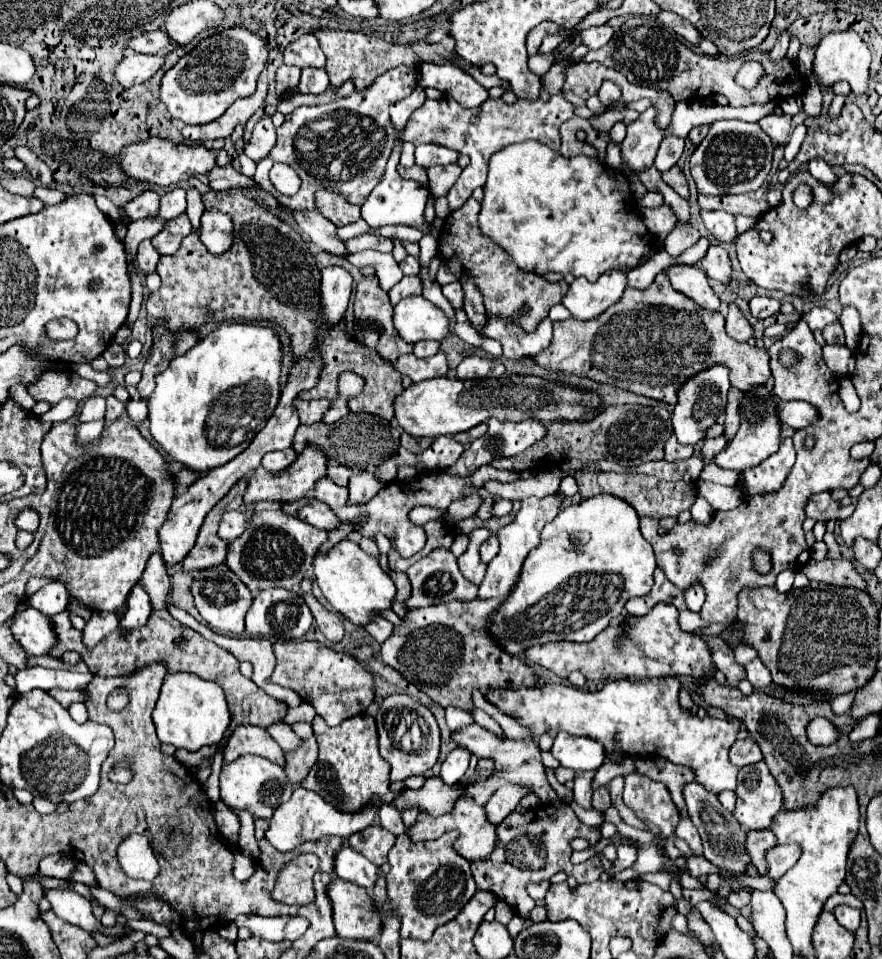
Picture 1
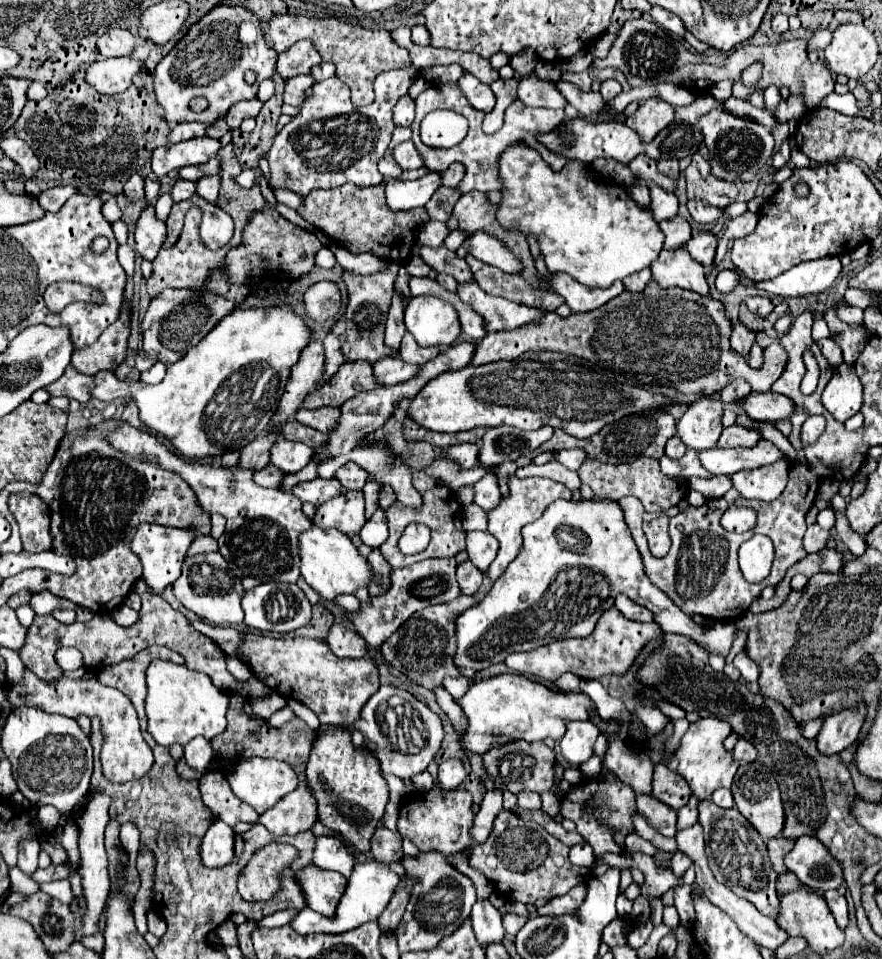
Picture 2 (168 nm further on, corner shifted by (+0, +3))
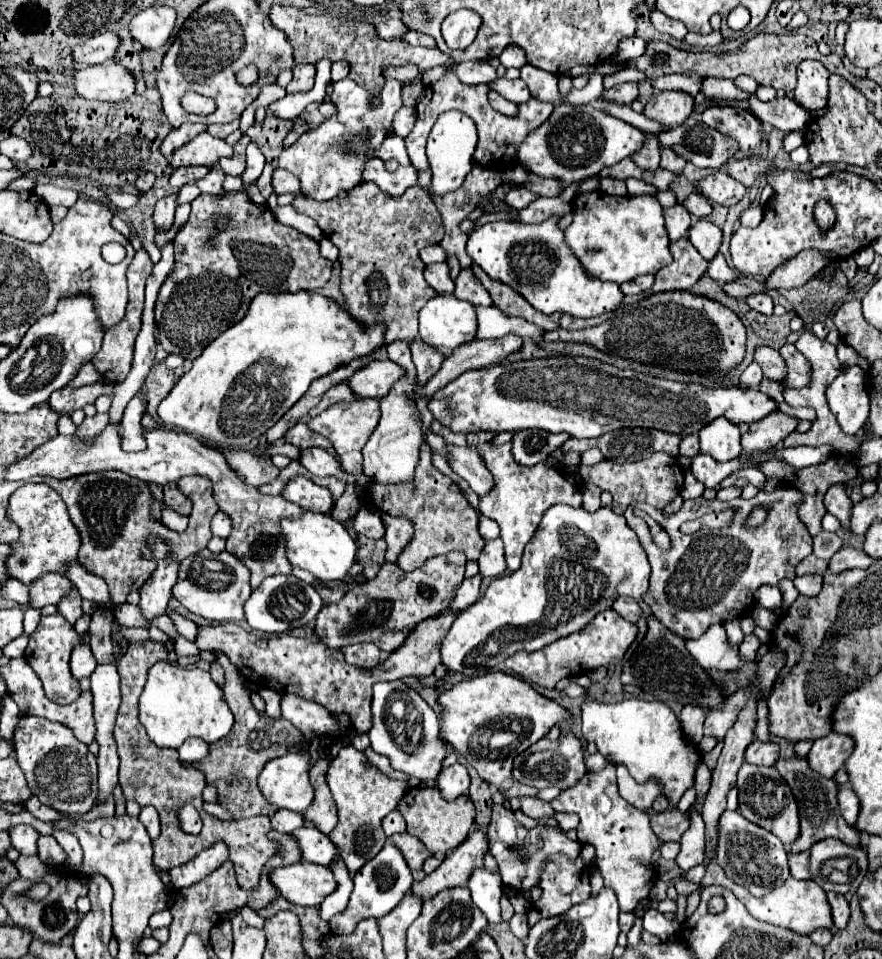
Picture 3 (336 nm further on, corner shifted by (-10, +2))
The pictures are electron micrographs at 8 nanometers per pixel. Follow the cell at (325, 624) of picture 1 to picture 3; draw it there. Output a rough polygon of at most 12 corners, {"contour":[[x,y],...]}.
{"contour":[[349,644],[345,660],[359,668],[379,664],[375,644]]}

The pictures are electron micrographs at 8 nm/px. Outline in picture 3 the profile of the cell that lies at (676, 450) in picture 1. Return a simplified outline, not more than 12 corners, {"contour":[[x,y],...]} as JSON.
{"contour":[[685,434],[679,454],[693,458],[699,454],[697,434]]}

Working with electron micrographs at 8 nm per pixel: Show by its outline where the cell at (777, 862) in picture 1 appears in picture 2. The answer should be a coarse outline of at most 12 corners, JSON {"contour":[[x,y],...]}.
{"contour":[[799,837],[785,865],[803,885],[839,889],[841,863],[815,837]]}

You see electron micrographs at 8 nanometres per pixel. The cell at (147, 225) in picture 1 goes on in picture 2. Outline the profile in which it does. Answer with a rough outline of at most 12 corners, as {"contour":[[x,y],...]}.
{"contour":[[161,193],[155,203],[157,217],[165,221],[171,207],[171,193]]}

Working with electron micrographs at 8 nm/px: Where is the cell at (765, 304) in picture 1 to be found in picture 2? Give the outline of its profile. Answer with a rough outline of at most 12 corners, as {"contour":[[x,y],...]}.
{"contour":[[749,297],[747,309],[755,315],[767,317],[773,311],[769,297]]}

